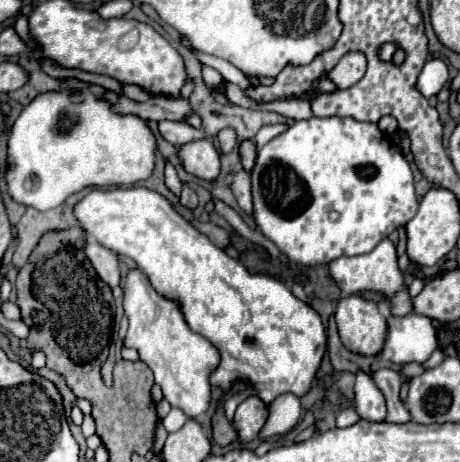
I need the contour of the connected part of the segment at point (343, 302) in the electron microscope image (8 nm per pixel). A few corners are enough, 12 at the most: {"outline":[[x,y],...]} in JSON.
{"outline":[[358,294],[338,300],[342,344],[378,354],[386,318]]}

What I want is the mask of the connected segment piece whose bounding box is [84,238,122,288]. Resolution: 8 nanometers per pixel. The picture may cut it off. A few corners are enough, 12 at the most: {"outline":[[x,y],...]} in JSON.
{"outline":[[88,238],[84,254],[110,288],[122,276],[118,256]]}

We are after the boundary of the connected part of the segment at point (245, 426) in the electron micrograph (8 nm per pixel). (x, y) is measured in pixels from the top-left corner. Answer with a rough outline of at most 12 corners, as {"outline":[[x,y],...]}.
{"outline":[[250,396],[238,406],[234,424],[240,442],[258,438],[268,406]]}

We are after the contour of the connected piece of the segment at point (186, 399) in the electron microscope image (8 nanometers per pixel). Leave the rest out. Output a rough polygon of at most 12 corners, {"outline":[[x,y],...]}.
{"outline":[[140,268],[124,278],[138,350],[170,406],[210,404],[218,350]]}

